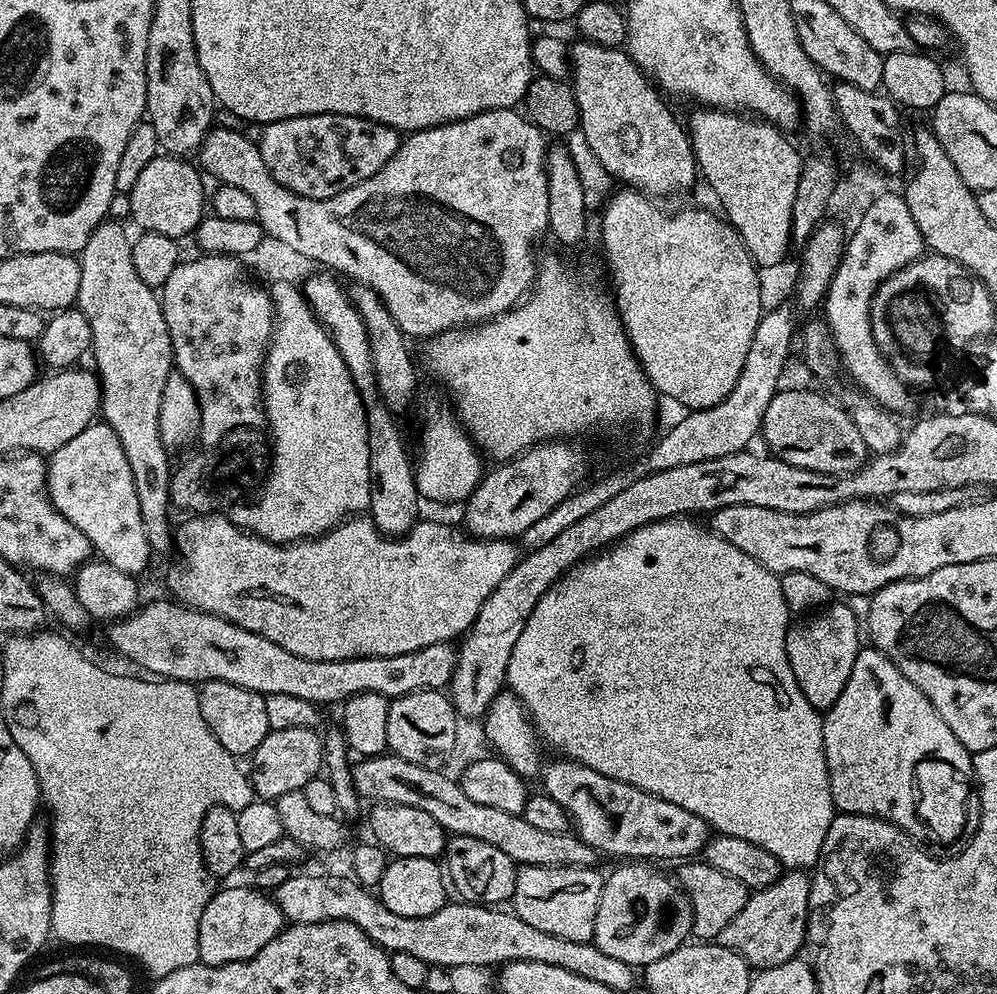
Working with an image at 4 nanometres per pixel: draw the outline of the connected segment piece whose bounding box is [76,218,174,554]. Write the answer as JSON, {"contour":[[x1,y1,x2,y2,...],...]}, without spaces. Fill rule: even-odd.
{"contour":[[111,218,105,219,90,236,90,242,86,242,84,251,79,253,82,282,78,286,76,304,90,322,92,331,90,356,91,359,96,359,94,371,100,378,100,412,103,423,110,425,114,434,118,434,118,440,126,450,126,460,130,462,134,484,138,490,138,504,142,510,146,538,153,553,160,554,172,544,168,508,173,507,171,494,173,469,168,468,170,453,160,437,160,411,162,390,166,390,166,382,169,376,173,375,174,361,164,307,160,304,159,295,150,286,146,286,142,278,138,278,138,270,134,270,132,257,133,237,128,236,124,227,123,223]]}

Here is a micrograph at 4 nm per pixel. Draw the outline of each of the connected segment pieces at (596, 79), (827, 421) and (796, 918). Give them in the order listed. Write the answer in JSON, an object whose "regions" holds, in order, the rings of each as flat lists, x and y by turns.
{"regions":[[[579,42,580,44,573,43,570,48,570,55,572,57,572,74,570,83,576,101,578,102,578,110,580,111,580,127,578,129,579,135,584,135,584,140,588,143,588,148,592,151,592,156,609,172,612,176,617,176,621,180,621,185,627,186,632,190,639,190,653,198,668,198,664,196,676,196,679,192,688,192,695,186,696,180,698,184,698,169,696,166,696,155,692,149,691,139,686,131,685,125,676,121,674,113,668,109,669,101,662,95,661,89,657,87,653,81,649,80,644,75,642,69,634,63,632,57,628,55,623,47,607,48,606,46,598,46,597,44,589,44,587,42]],[[781,387,774,398,770,398,770,406,766,406,762,425,762,440,764,436,764,444,768,447,765,449,782,462,802,470,831,476,857,472,870,459,870,453,848,409,836,404,808,388]],[[788,870,770,886,755,889,746,906,742,906,726,926,722,926,719,944,737,952,756,970,780,966,782,962,799,957,808,934,809,883,809,877,803,871]]]}

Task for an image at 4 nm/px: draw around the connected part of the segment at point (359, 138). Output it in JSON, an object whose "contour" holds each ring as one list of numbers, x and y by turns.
{"contour":[[314,114,313,116,286,118,273,124,263,125,261,132,264,133,258,136,260,153,266,166,270,166,270,174,274,174,274,178,278,178,278,182,282,182,286,190,315,200,330,198,378,174,378,170,382,170,382,166,386,166,386,162,394,158,402,139,401,133,385,124,379,124,361,116,339,116,338,114]]}

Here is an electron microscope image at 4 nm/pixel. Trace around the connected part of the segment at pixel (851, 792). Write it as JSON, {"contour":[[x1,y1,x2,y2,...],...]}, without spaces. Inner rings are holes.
{"contour":[[871,646,861,647,858,658,854,658,854,670,850,670,850,678,842,694,838,694,838,702,834,702,834,706,823,713,823,718,822,738,828,763,828,781,832,787,833,805,841,813,854,812,857,816,878,816,882,820,888,820,899,826,906,835,911,836,924,851,941,858,957,856,968,845,968,841,972,839,980,825,980,796,976,793,976,773,972,770,973,753,968,752,966,746,958,742,958,738,954,738,954,730,950,730,950,726,942,722,938,710,934,710,926,694,922,694,922,690,918,690,918,686,914,686,914,682,910,682,910,678,906,678,902,670,898,670,898,666,890,662,890,658,886,658,886,654]]}

